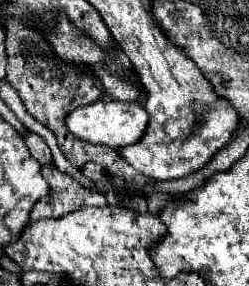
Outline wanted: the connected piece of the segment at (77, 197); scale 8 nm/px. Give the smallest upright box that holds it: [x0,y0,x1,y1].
[31,166,109,222]

